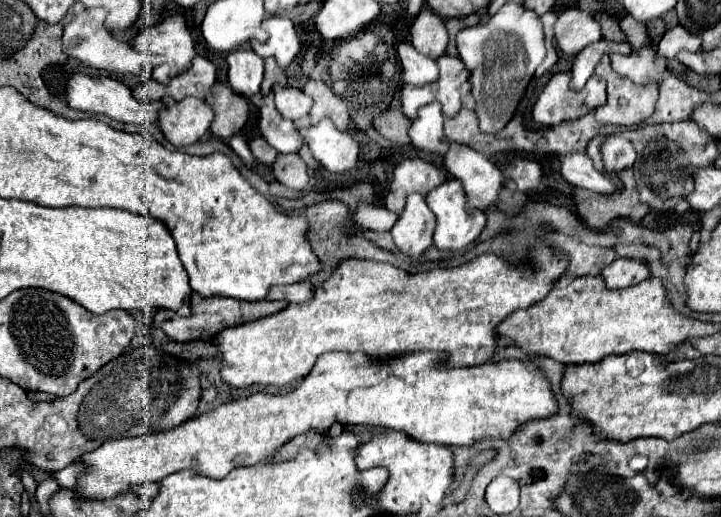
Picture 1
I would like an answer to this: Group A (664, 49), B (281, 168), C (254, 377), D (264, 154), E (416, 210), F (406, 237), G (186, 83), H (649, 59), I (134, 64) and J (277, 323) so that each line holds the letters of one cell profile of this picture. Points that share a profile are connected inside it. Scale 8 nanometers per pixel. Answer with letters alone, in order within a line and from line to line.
A
B
C J
D
E F
G
H
I

